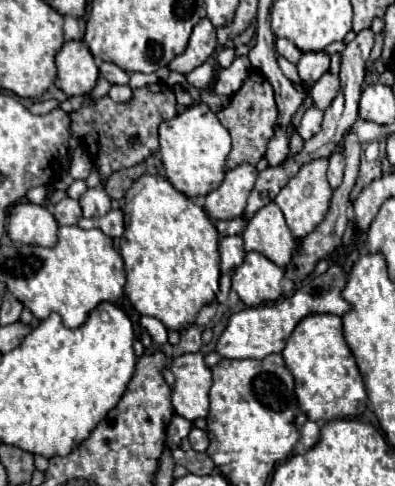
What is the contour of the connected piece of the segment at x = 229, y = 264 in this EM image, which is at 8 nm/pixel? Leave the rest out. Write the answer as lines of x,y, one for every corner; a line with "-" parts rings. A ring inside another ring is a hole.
224,236
220,240
220,292
218,292
218,302
224,302
228,298
228,292
230,292
230,280
232,280
232,274
234,270
244,262
244,240
242,236

